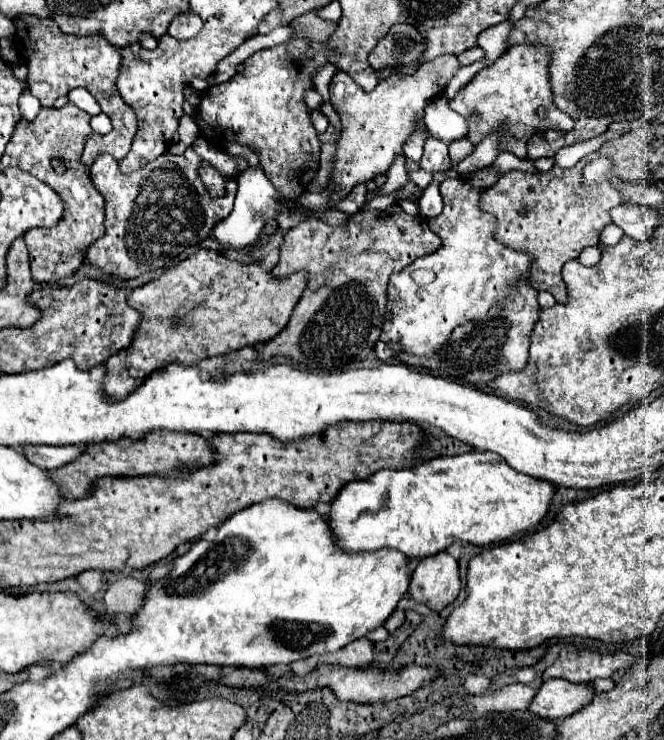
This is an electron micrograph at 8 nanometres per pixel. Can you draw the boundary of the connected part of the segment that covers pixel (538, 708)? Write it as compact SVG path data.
M546 680L536 692L528 710L540 718L558 722L586 706L592 696L594 692L590 690L590 684Z

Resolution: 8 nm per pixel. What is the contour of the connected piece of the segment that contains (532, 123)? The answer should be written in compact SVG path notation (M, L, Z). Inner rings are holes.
M518 44L510 46L510 50L506 50L506 54L494 64L480 70L474 80L462 88L454 100L450 100L450 108L468 120L470 130L466 138L478 144L494 128L500 128L502 148L518 158L526 158L526 142L536 132L572 130L574 120L558 110L552 98L550 60L550 48L544 44ZM472 112L478 112L478 118L474 118Z

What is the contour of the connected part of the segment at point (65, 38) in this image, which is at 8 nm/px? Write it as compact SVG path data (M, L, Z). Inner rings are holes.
M22 14L14 18L14 26L16 26L16 48L18 48L18 40L22 46L22 54L26 56L26 64L28 64L28 86L30 92L40 100L42 106L54 106L54 100L68 94L72 88L88 88L88 92L96 98L96 102L100 104L102 112L112 120L112 132L106 136L90 136L84 144L84 152L82 152L82 160L86 162L86 166L92 166L98 154L110 154L116 160L126 158L132 138L138 132L138 118L136 112L130 110L130 104L126 104L120 96L120 92L116 90L116 78L120 72L120 48L116 48L114 44L108 42L106 36L98 34L98 36L86 36L86 38L78 38L78 36L70 36L64 34L58 24L52 18L36 18L30 14Z

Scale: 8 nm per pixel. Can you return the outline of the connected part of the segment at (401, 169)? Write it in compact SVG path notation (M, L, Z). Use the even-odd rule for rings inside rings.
M398 156L398 158L396 158L396 164L390 166L390 170L388 170L388 180L386 180L382 186L378 186L376 192L370 192L370 194L368 194L366 204L368 204L374 196L378 196L378 194L394 194L394 192L402 190L406 184L408 184L406 158L404 158L404 156Z

